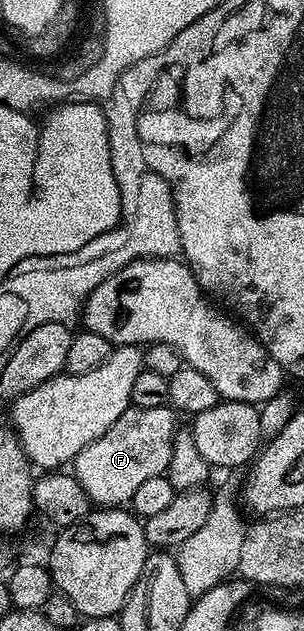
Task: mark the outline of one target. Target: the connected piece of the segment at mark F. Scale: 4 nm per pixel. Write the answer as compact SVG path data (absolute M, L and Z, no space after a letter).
M170 405L161 408L131 406L106 432L97 436L97 440L77 452L73 475L96 507L126 507L144 480L167 473L177 429L175 418L176 411Z

